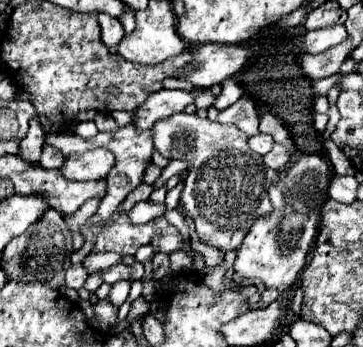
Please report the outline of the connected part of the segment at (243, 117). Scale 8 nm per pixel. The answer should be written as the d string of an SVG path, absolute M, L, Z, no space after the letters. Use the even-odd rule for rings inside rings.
M241 98L227 110L219 112L217 120L221 124L235 124L247 136L259 134L259 116L257 116L257 110L249 98Z

